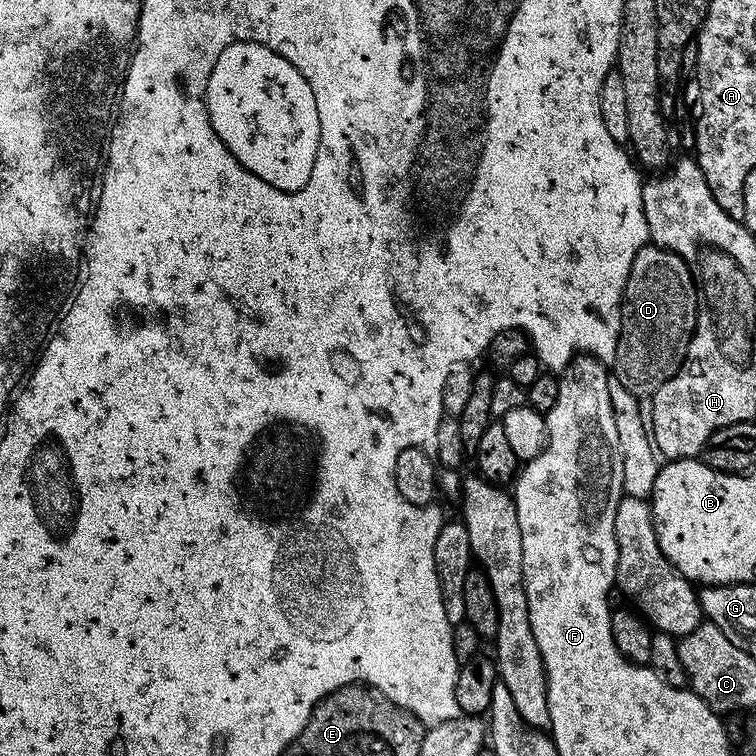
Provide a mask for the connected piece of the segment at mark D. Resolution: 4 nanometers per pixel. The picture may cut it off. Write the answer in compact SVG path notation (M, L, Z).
M647 243L642 250L638 250L638 254L634 254L634 262L630 266L630 274L626 278L626 286L624 287L624 299L620 302L620 336L616 339L616 355L614 363L616 363L616 372L614 368L614 379L622 382L622 386L626 386L626 390L630 390L630 394L641 398L651 398L658 390L658 386L662 386L662 382L666 382L670 378L674 378L674 374L682 366L682 362L686 358L686 350L690 346L690 338L696 329L696 315L700 312L700 297L698 295L698 281L694 275L694 268L689 261L685 260L679 252L671 252L665 248L659 248L657 244Z

